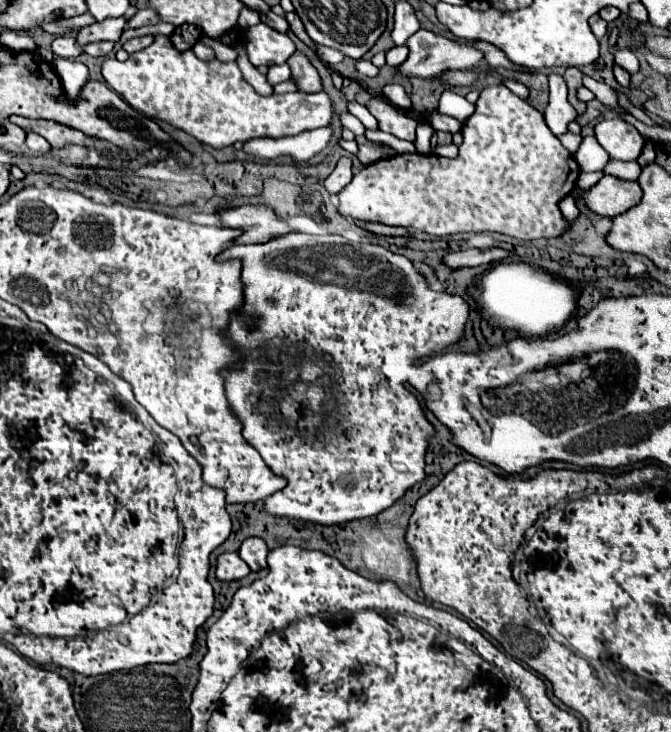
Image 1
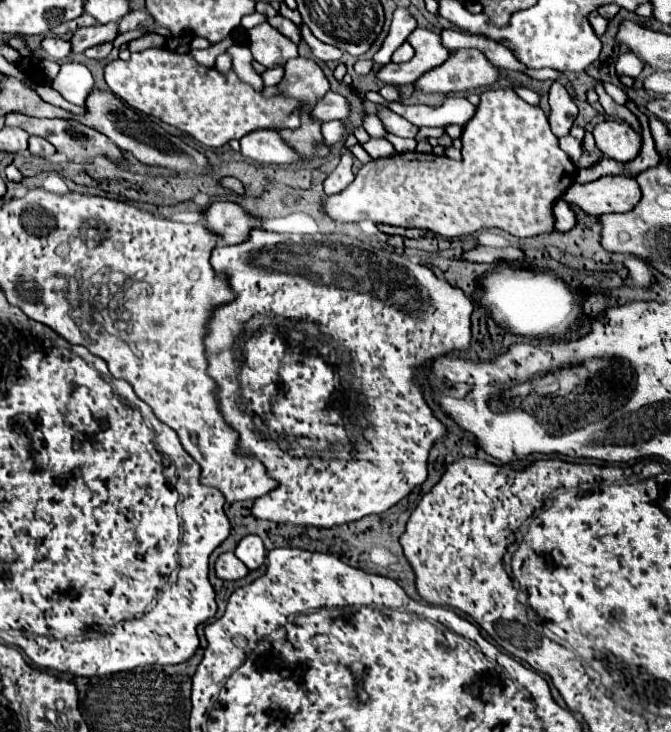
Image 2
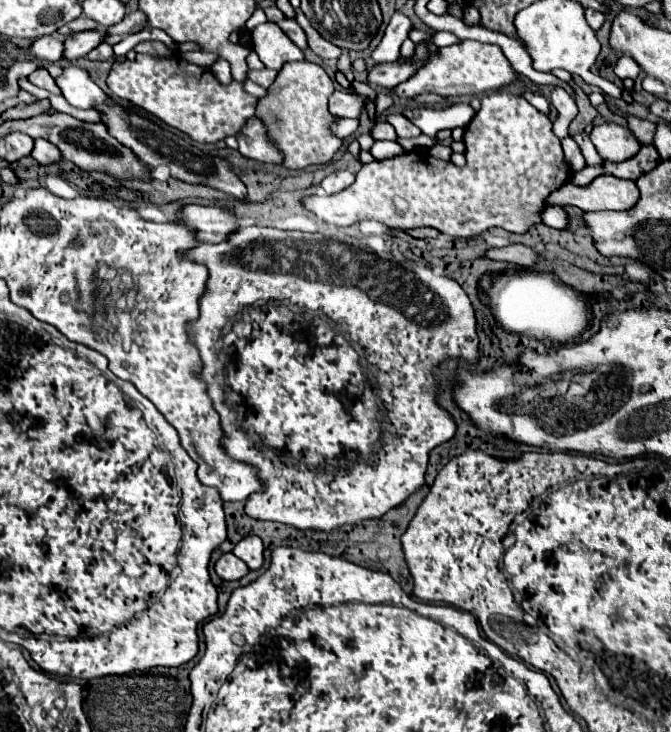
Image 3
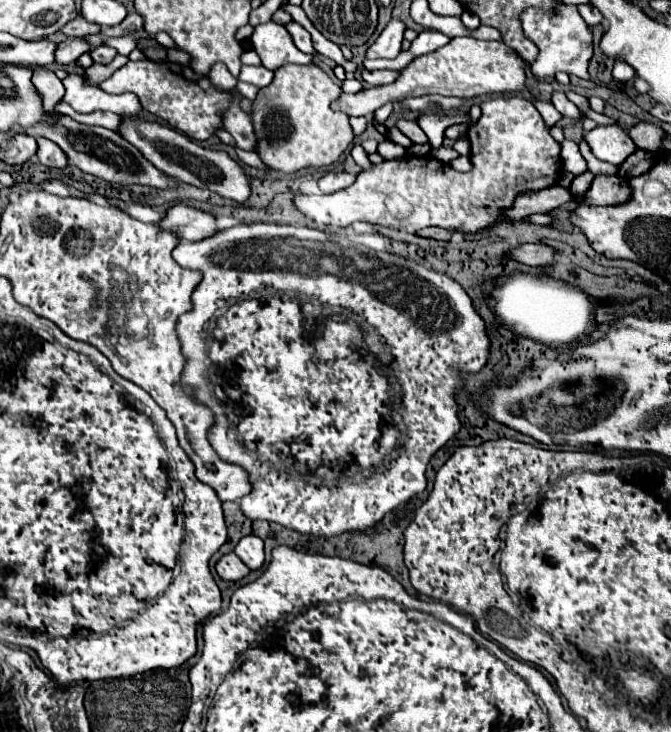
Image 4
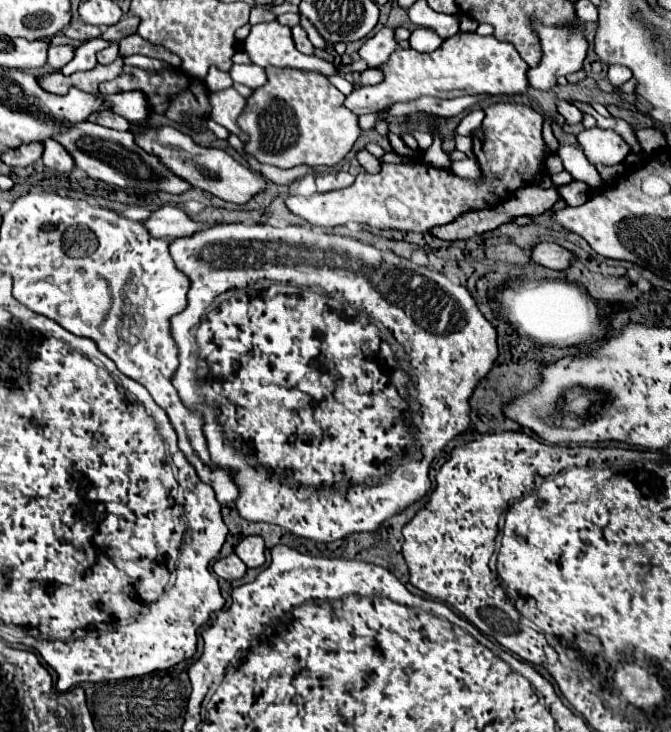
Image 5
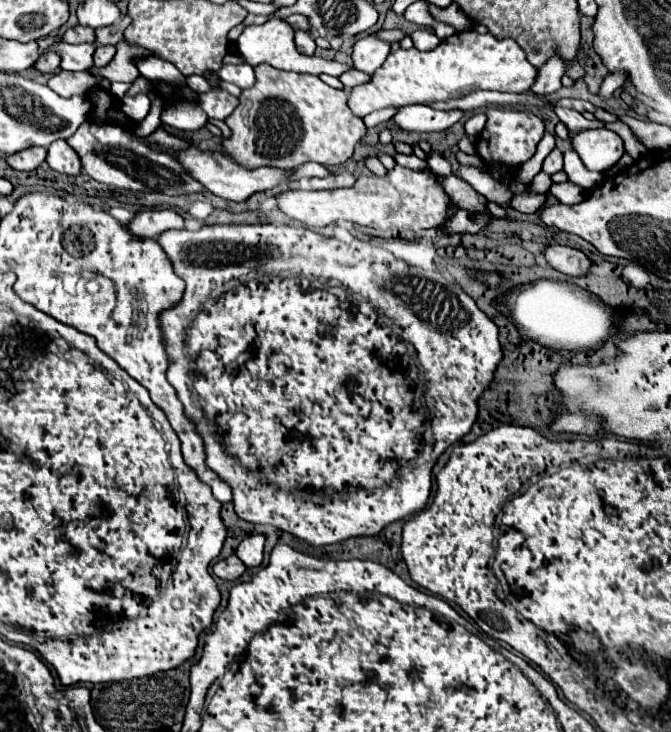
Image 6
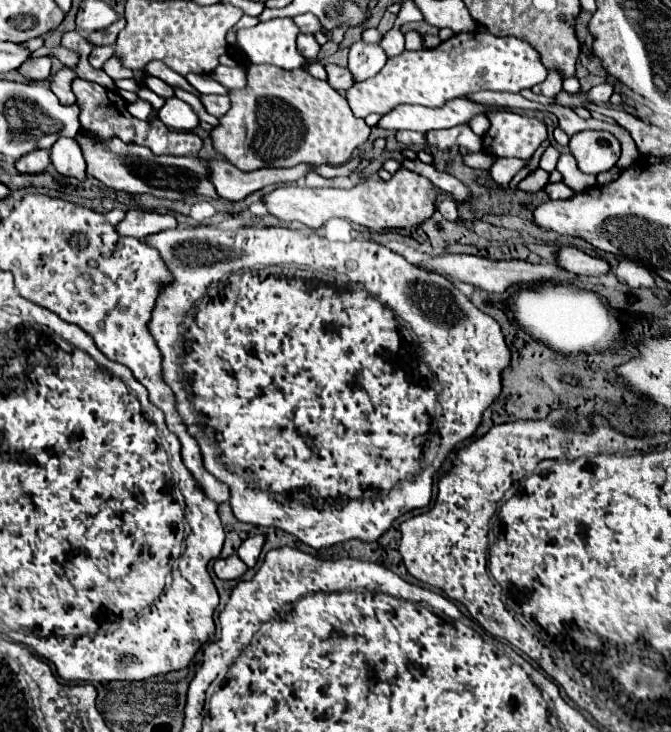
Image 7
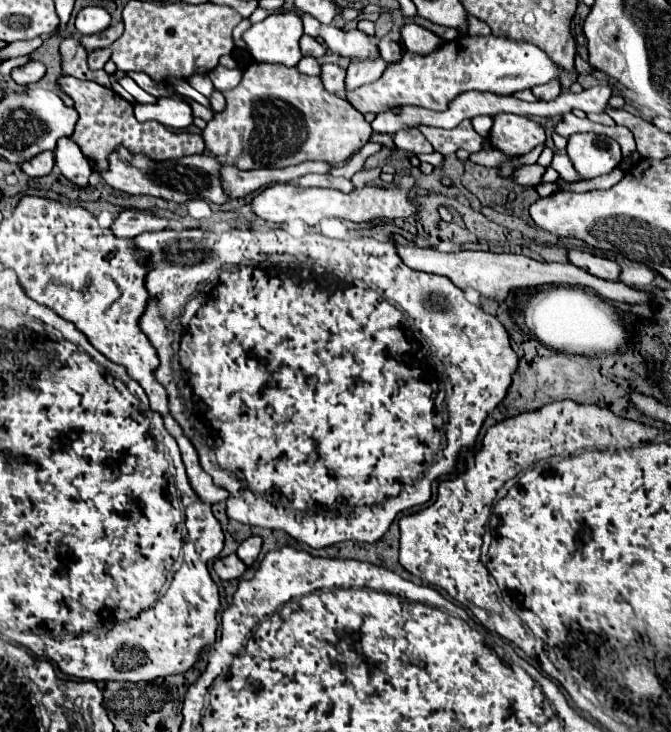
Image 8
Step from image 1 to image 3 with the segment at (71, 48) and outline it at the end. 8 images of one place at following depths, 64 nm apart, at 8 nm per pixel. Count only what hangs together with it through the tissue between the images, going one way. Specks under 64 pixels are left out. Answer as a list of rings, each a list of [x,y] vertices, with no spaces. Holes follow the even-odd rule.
[[[42,36],[40,40],[36,40],[32,44],[32,48],[28,52],[34,58],[38,58],[40,62],[58,62],[64,52],[64,42],[56,36]]]

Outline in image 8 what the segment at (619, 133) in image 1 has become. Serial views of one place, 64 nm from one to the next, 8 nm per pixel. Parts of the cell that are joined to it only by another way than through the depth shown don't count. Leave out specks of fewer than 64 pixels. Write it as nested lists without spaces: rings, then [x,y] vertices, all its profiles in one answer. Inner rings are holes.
[[[572,134],[566,150],[584,180],[612,172],[622,160],[618,142],[602,134]]]

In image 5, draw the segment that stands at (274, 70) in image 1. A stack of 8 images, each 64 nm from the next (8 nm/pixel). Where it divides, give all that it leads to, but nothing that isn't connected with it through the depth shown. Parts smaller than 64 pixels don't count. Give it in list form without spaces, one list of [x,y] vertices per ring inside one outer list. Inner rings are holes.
[[[234,64],[232,72],[230,72],[234,82],[246,84],[250,88],[258,88],[262,84],[266,84],[266,70],[256,66],[256,64]]]

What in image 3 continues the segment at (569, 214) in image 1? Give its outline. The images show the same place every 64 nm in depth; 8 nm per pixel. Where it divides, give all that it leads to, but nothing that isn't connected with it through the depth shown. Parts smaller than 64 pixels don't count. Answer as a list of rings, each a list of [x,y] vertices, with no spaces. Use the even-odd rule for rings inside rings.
[[[550,206],[546,208],[546,218],[544,218],[544,224],[550,226],[550,228],[556,228],[556,230],[566,230],[568,228],[568,214],[562,206]]]

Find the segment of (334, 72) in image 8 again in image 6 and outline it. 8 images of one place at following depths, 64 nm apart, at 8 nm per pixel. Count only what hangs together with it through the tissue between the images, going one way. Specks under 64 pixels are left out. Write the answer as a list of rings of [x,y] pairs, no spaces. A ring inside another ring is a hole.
[[[350,70],[350,72],[342,74],[340,80],[344,82],[346,90],[350,90],[350,88],[354,88],[354,86],[358,86],[358,84],[366,84],[366,82],[370,82],[372,76],[366,74],[366,72],[360,72],[360,70]]]

